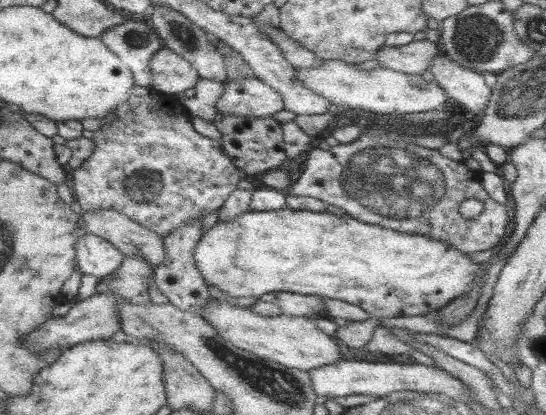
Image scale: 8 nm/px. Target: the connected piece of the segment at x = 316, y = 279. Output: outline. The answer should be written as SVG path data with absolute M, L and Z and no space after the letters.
M284 208L271 211L247 211L233 218L233 220L217 221L215 225L205 234L201 235L201 240L197 242L193 252L193 261L196 263L200 274L206 279L210 286L215 286L231 295L231 297L256 297L274 291L286 291L303 295L324 296L325 298L338 299L347 303L361 307L371 317L377 319L419 316L428 317L429 312L435 312L441 307L445 307L450 300L457 299L460 295L465 295L472 289L481 289L485 284L485 277L476 278L476 273L480 271L480 264L473 263L467 255L461 255L461 251L455 251L455 247L447 243L439 243L435 239L427 239L421 234L404 234L400 231L387 229L375 225L361 223L350 216L337 217L328 212L313 212L309 210L293 210Z

